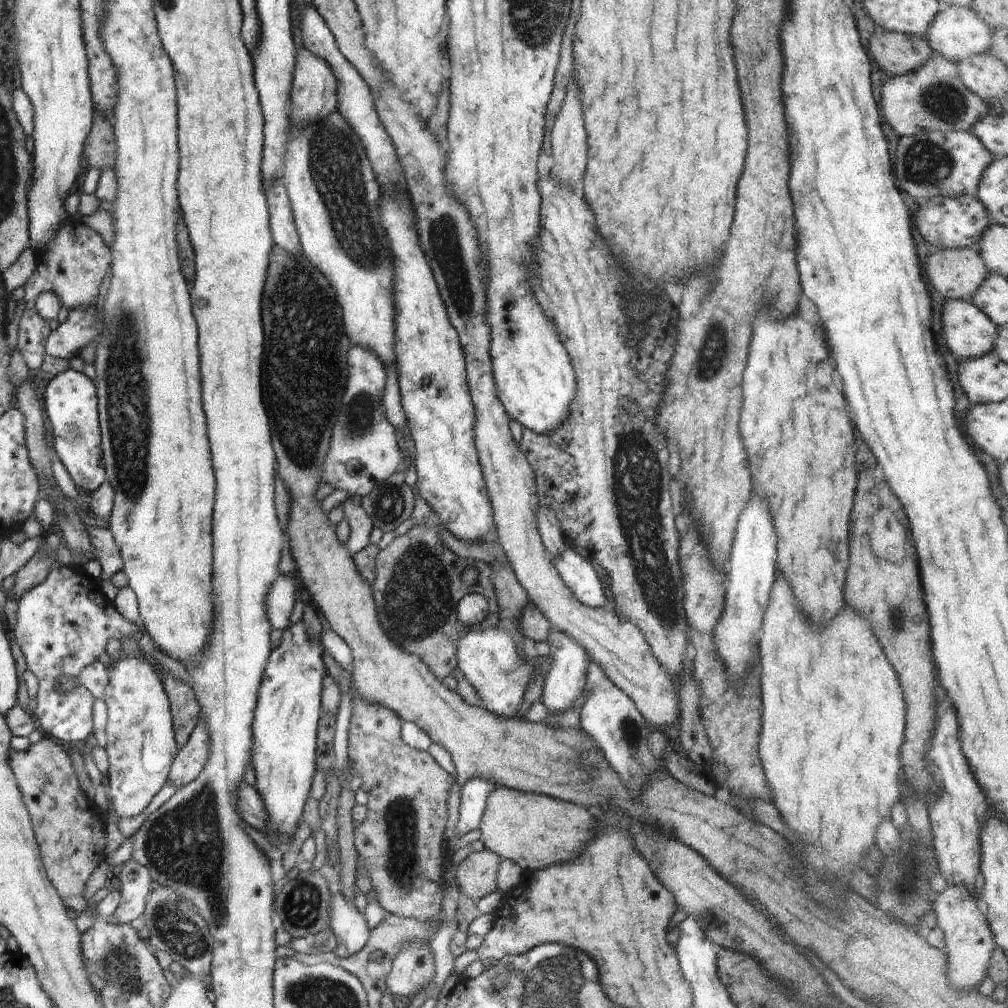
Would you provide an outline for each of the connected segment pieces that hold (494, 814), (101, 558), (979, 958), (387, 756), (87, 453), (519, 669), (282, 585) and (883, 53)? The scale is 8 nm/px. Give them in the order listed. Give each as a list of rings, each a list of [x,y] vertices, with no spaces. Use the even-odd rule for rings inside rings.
[[[500,785],[488,798],[487,808],[481,816],[481,824],[478,830],[482,833],[481,840],[486,850],[496,853],[502,860],[507,859],[516,862],[516,865],[522,870],[537,872],[548,868],[548,866],[560,864],[560,862],[578,860],[587,848],[586,844],[590,842],[590,838],[592,840],[596,838],[596,832],[599,832],[599,822],[586,807],[578,804],[548,798],[542,793],[524,793]]]
[[[84,525],[84,530],[94,546],[96,559],[102,565],[100,584],[108,582],[116,572],[122,571],[122,556],[116,545],[116,540],[108,528]]]
[[[961,885],[947,886],[947,890],[939,893],[932,909],[937,918],[937,926],[943,930],[945,936],[947,975],[950,982],[959,989],[977,988],[987,975],[990,957],[997,946],[977,893],[972,894]]]
[[[352,680],[351,682],[353,710],[348,736],[348,757],[349,761],[353,763],[353,775],[362,779],[361,788],[368,793],[367,808],[369,809],[366,821],[357,824],[353,830],[354,845],[357,849],[357,854],[367,865],[367,870],[369,871],[368,876],[370,876],[369,882],[371,883],[373,890],[378,894],[377,900],[378,903],[380,903],[381,908],[383,908],[387,913],[391,913],[392,915],[398,917],[424,919],[425,921],[432,919],[435,921],[439,912],[442,911],[441,901],[443,899],[443,875],[448,868],[448,864],[451,862],[450,856],[452,856],[443,848],[443,841],[448,821],[447,801],[455,778],[440,768],[440,766],[438,766],[438,764],[434,761],[434,758],[432,758],[427,751],[415,750],[414,748],[407,746],[401,740],[401,718],[396,713],[390,711],[388,708],[385,708],[383,705],[370,705],[369,703],[362,701],[355,692]]]
[[[73,369],[62,372],[50,380],[44,392],[44,406],[54,435],[54,452],[66,467],[76,488],[86,497],[99,491],[106,481],[106,474],[102,430],[98,426],[99,400],[96,400],[94,384],[90,378]]]
[[[478,627],[469,628],[469,632],[461,637],[457,644],[457,671],[464,676],[476,690],[481,704],[486,711],[496,717],[514,719],[520,714],[520,706],[533,671],[537,664],[530,661],[526,664],[516,650],[514,638],[501,628],[482,630]]]
[[[282,574],[278,575],[276,582],[272,582],[266,594],[268,597],[264,598],[265,610],[268,612],[267,620],[272,631],[288,628],[294,605],[298,601],[295,592],[299,585],[298,576]]]
[[[895,31],[874,32],[869,36],[872,36],[872,38],[868,42],[868,50],[876,56],[876,62],[885,76],[910,73],[931,57],[933,53],[924,36],[918,37],[917,35]]]

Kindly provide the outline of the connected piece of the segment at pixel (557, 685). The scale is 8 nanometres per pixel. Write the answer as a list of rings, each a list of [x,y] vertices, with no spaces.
[[[555,629],[549,634],[546,643],[550,646],[551,665],[544,678],[544,689],[540,702],[552,714],[562,714],[570,710],[582,696],[586,685],[587,665],[590,660],[587,653],[578,644]]]

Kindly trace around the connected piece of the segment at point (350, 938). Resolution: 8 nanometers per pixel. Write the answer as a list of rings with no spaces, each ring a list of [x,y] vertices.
[[[341,892],[335,893],[330,899],[330,923],[332,934],[339,942],[339,951],[345,956],[353,956],[367,944],[369,929],[367,922],[362,918],[356,906],[350,905],[342,896]]]

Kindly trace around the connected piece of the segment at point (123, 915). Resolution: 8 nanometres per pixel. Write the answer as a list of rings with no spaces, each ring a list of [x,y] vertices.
[[[133,858],[116,870],[115,881],[122,883],[119,890],[120,905],[114,915],[107,920],[114,925],[130,925],[145,912],[145,902],[151,893],[153,881],[148,870],[137,864]]]

